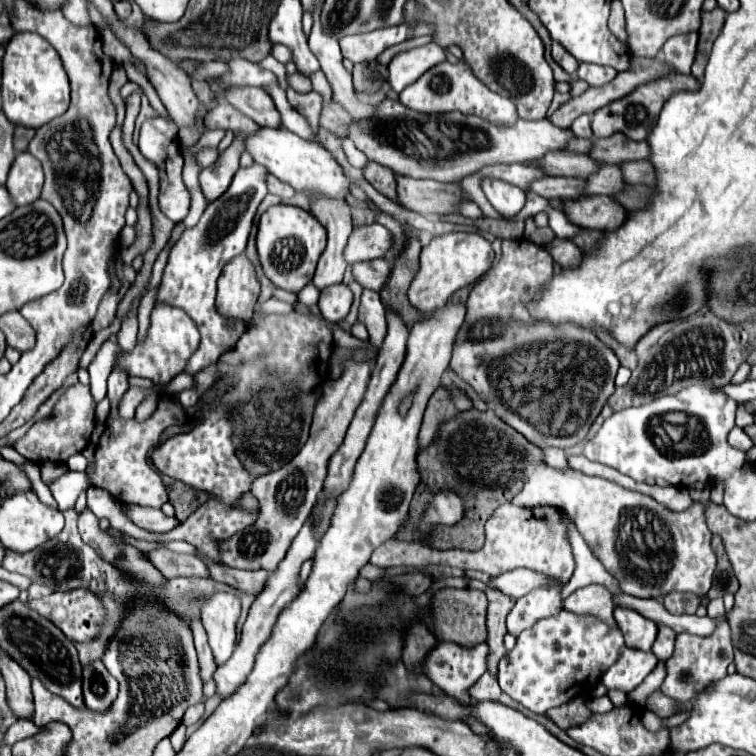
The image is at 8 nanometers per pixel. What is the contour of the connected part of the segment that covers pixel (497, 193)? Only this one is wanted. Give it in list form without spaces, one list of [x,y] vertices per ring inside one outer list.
[[[486,181],[486,183],[482,183],[482,189],[484,189],[488,201],[492,203],[492,207],[504,219],[516,217],[520,213],[520,209],[526,205],[526,191],[522,191],[520,187],[514,187],[510,183]]]

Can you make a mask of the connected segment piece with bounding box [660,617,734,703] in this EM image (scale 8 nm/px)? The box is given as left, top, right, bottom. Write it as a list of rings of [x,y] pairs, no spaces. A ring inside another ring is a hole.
[[[722,617],[716,619],[716,631],[708,637],[700,635],[690,635],[690,633],[680,633],[676,637],[676,651],[674,655],[666,661],[666,679],[662,683],[662,693],[666,697],[672,697],[676,701],[690,701],[702,685],[708,685],[710,681],[718,681],[726,675],[726,667],[734,661],[734,647],[730,645],[730,627],[728,621]]]

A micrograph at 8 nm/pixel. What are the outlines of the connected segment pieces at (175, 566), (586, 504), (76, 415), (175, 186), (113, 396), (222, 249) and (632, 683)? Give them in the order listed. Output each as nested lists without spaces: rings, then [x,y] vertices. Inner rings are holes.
[[[164,547],[154,549],[148,553],[150,563],[164,575],[164,577],[186,577],[186,575],[198,575],[198,577],[208,577],[206,565],[196,557],[196,555],[178,555],[172,553]]]
[[[540,461],[528,463],[524,469],[523,489],[512,503],[522,507],[554,505],[564,509],[624,593],[660,599],[672,591],[688,591],[702,597],[712,585],[716,553],[700,502],[694,502],[688,511],[676,513],[650,495],[624,489],[602,477],[584,475],[572,467],[556,469]]]
[[[76,383],[62,393],[62,397],[58,399],[58,403],[52,409],[52,415],[36,421],[28,429],[28,433],[22,439],[18,439],[12,447],[22,457],[26,457],[28,461],[34,461],[34,463],[44,463],[44,461],[64,463],[70,455],[86,449],[86,445],[90,443],[90,435],[94,431],[94,423],[96,423],[96,401],[90,393],[90,387]]]
[[[152,117],[146,119],[140,127],[140,139],[138,139],[138,147],[142,151],[142,155],[146,159],[150,159],[152,163],[156,163],[158,171],[160,171],[160,209],[162,213],[172,219],[174,223],[180,223],[186,219],[188,209],[190,209],[190,191],[182,181],[182,155],[178,151],[178,127],[174,123],[168,123],[160,117]]]
[[[116,365],[108,377],[108,397],[112,401],[110,413],[114,413],[114,405],[118,405],[122,393],[126,393],[126,389],[128,389],[128,373],[126,373],[126,369]]]
[[[254,163],[252,167],[238,169],[234,175],[228,191],[220,195],[216,201],[212,201],[204,215],[200,217],[198,225],[186,229],[176,245],[172,247],[168,255],[168,263],[164,267],[162,283],[158,287],[156,303],[166,303],[178,309],[184,309],[188,317],[198,325],[200,331],[200,345],[192,353],[186,365],[186,373],[194,375],[198,369],[204,369],[210,365],[210,361],[218,361],[218,357],[228,349],[234,349],[240,335],[252,325],[252,319],[240,321],[240,319],[226,319],[216,309],[216,283],[222,273],[222,267],[238,253],[246,249],[248,233],[252,229],[252,219],[256,215],[256,209],[260,201],[264,199],[266,191],[266,169],[262,165]]]
[[[624,647],[622,657],[608,669],[608,673],[602,677],[602,683],[608,691],[620,689],[628,695],[646,679],[648,673],[654,671],[654,665],[658,665],[654,653],[642,653],[638,649]]]

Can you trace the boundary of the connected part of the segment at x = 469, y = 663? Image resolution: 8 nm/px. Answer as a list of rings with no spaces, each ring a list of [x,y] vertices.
[[[438,643],[434,649],[428,651],[424,657],[424,675],[438,685],[446,695],[452,695],[454,699],[462,699],[468,703],[474,703],[470,699],[468,689],[486,673],[488,669],[488,645],[476,645],[474,649],[468,647],[458,647],[454,643]]]

